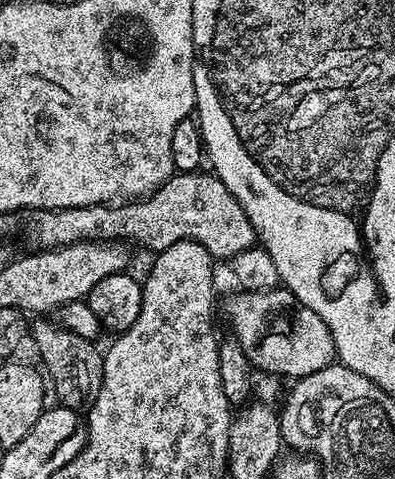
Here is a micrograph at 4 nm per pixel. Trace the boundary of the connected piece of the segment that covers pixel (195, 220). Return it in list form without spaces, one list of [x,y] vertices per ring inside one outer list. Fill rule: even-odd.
[[[176,172],[169,181],[161,184],[142,200],[123,200],[118,204],[102,206],[86,206],[85,208],[65,208],[64,210],[36,210],[26,215],[27,223],[23,226],[23,234],[27,237],[28,247],[38,250],[55,250],[58,246],[68,246],[78,242],[136,242],[150,252],[158,252],[169,248],[169,244],[177,244],[181,240],[193,240],[201,244],[212,259],[230,260],[241,252],[250,250],[256,245],[255,229],[249,224],[249,216],[245,216],[245,208],[237,204],[233,192],[225,188],[225,184],[214,173]]]

